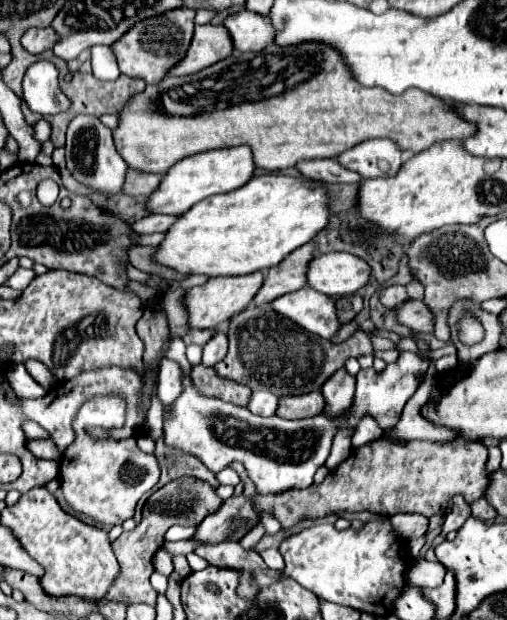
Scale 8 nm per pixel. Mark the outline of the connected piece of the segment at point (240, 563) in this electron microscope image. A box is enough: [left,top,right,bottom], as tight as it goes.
[195,542,285,600]

